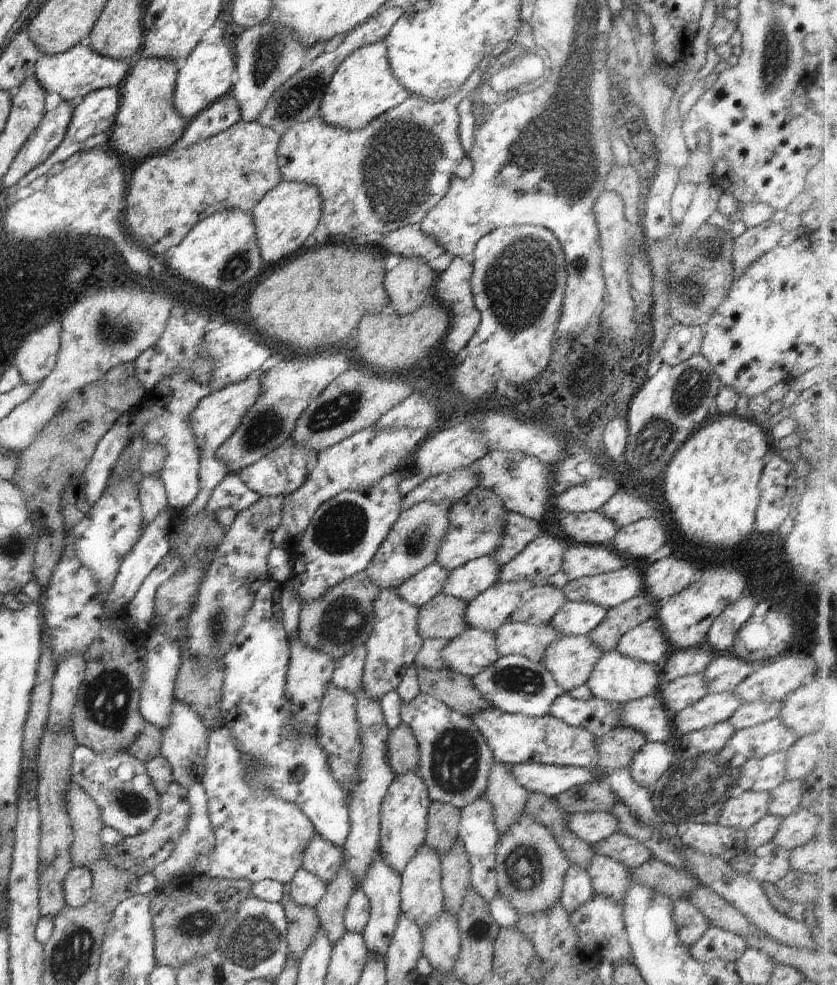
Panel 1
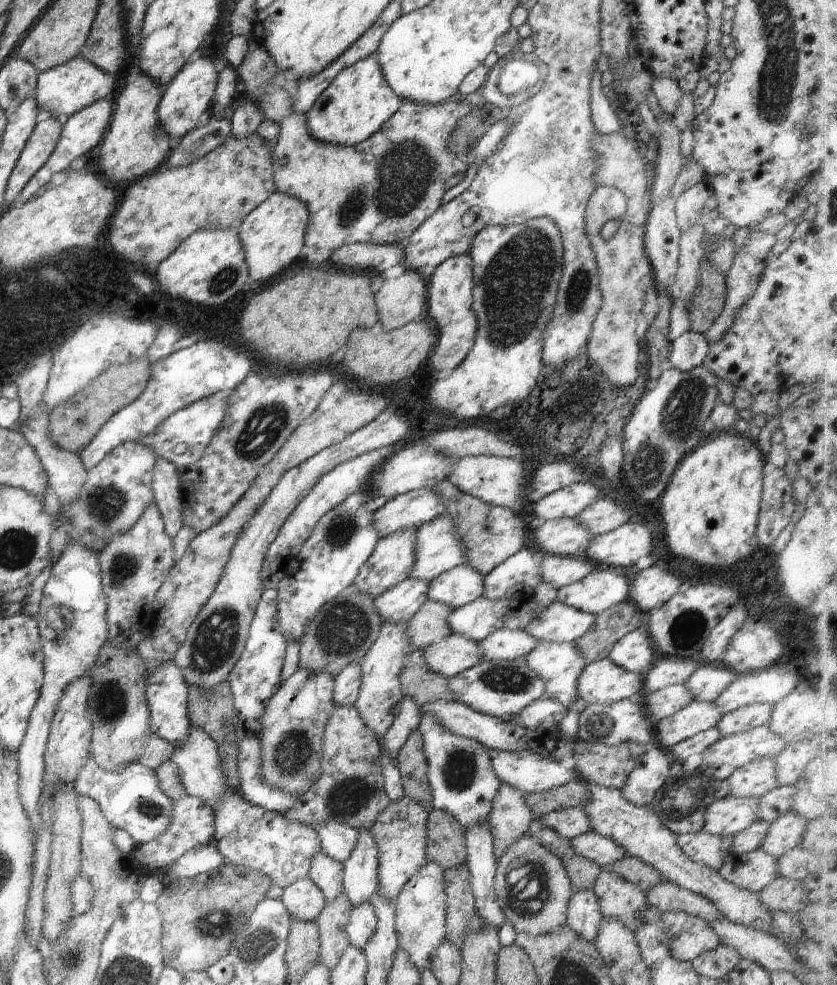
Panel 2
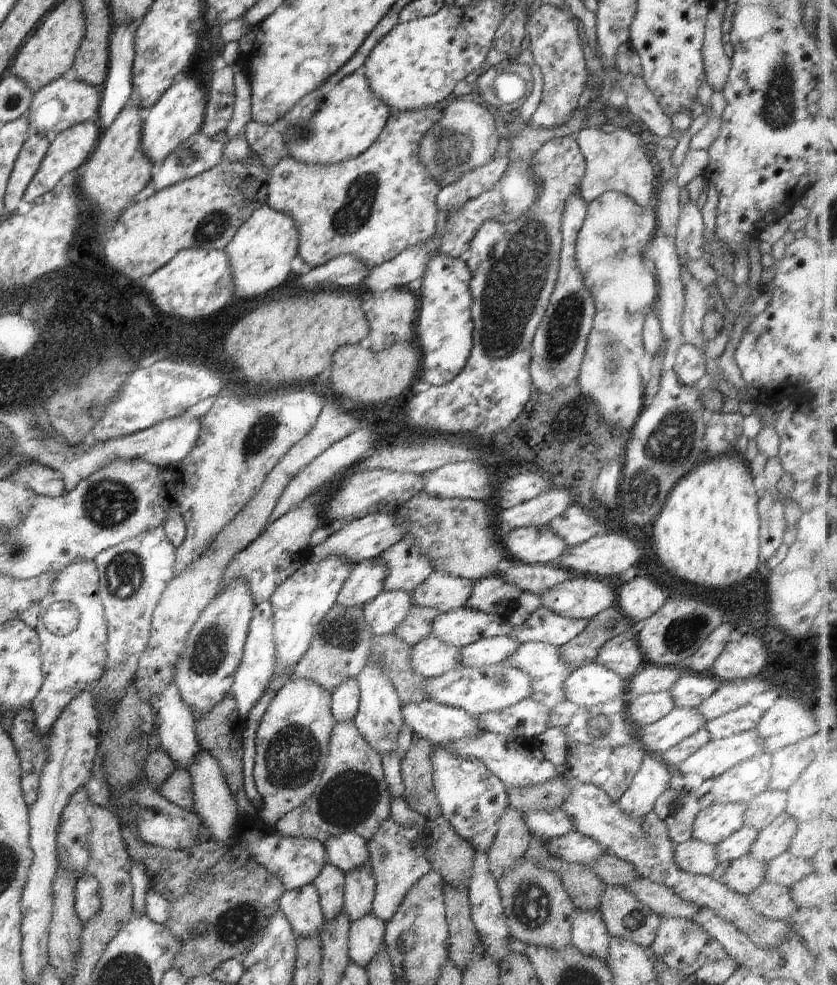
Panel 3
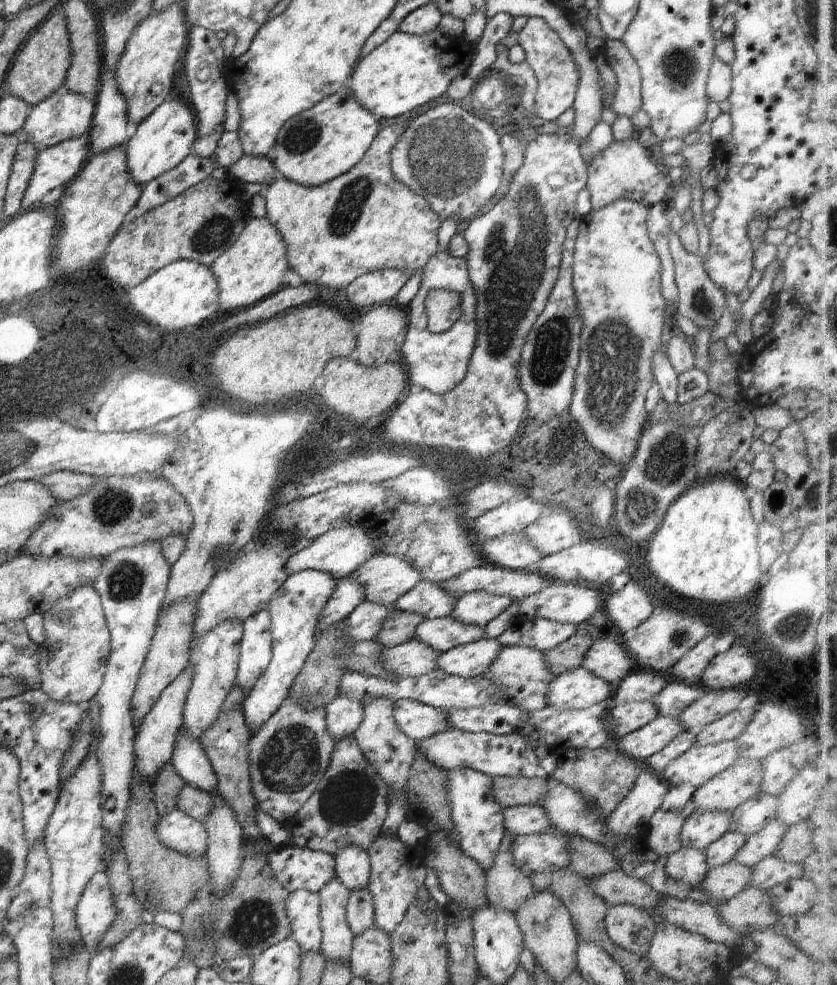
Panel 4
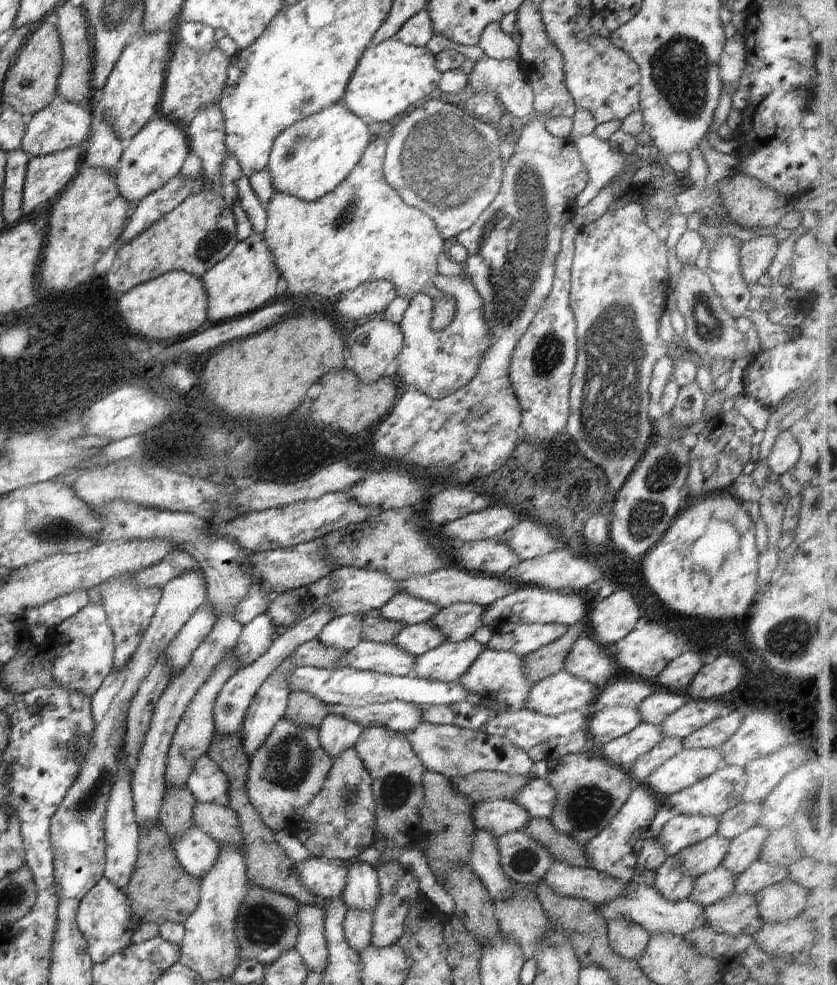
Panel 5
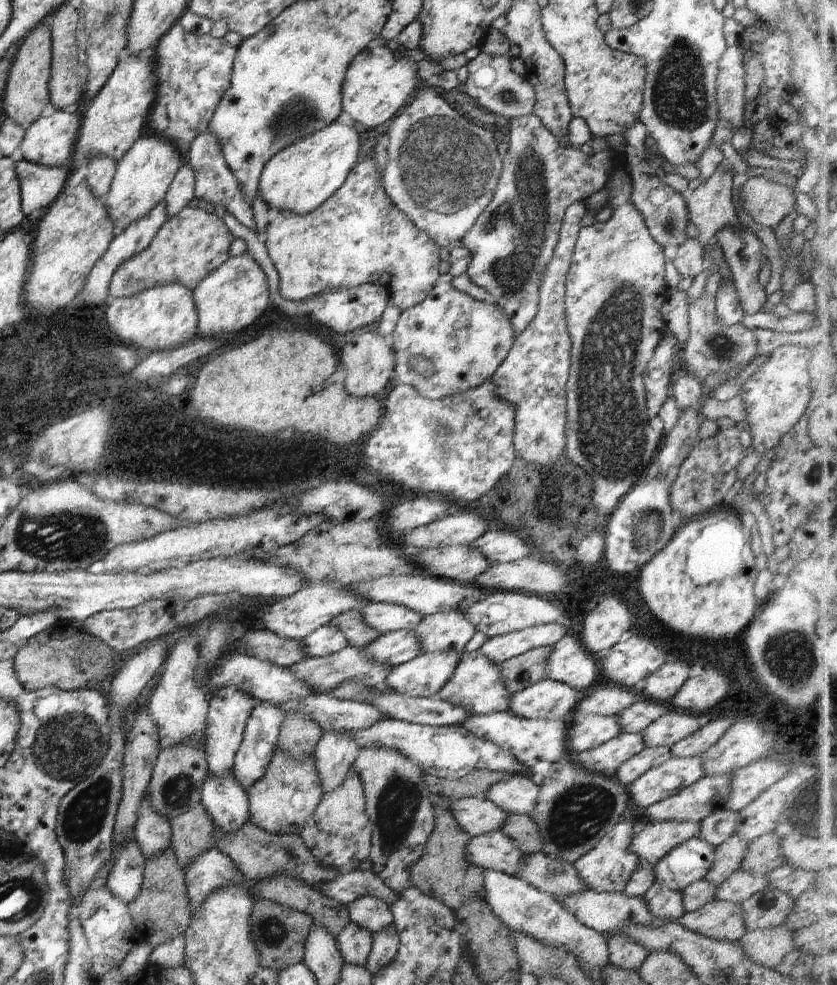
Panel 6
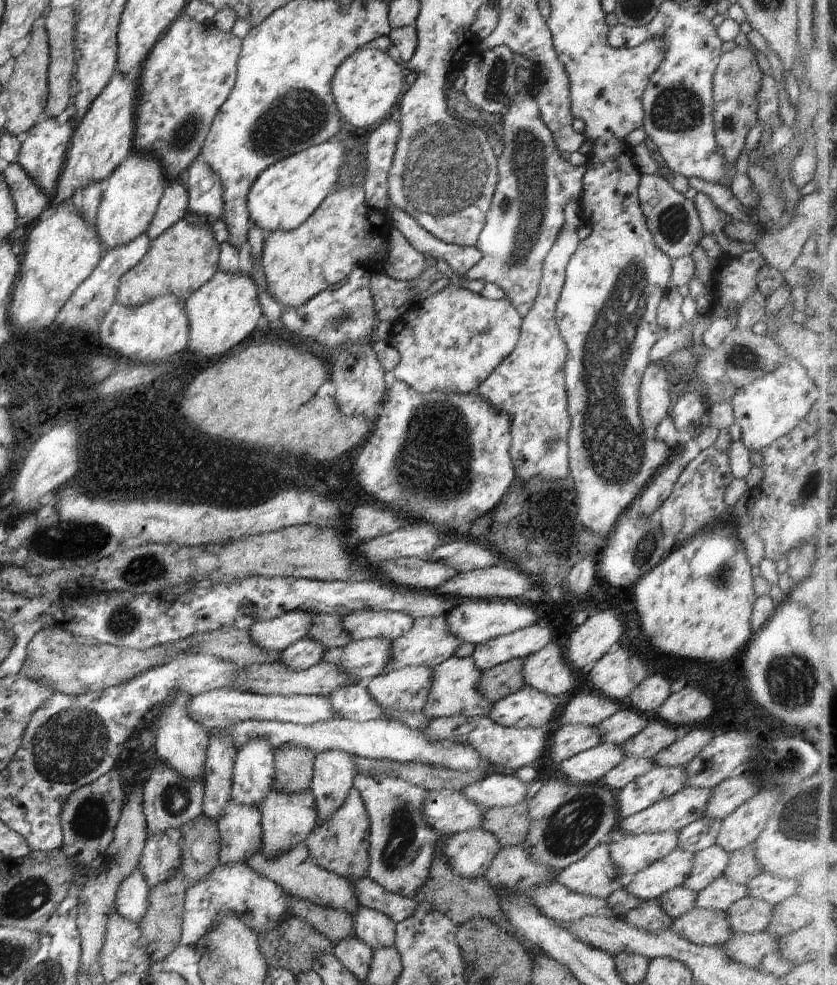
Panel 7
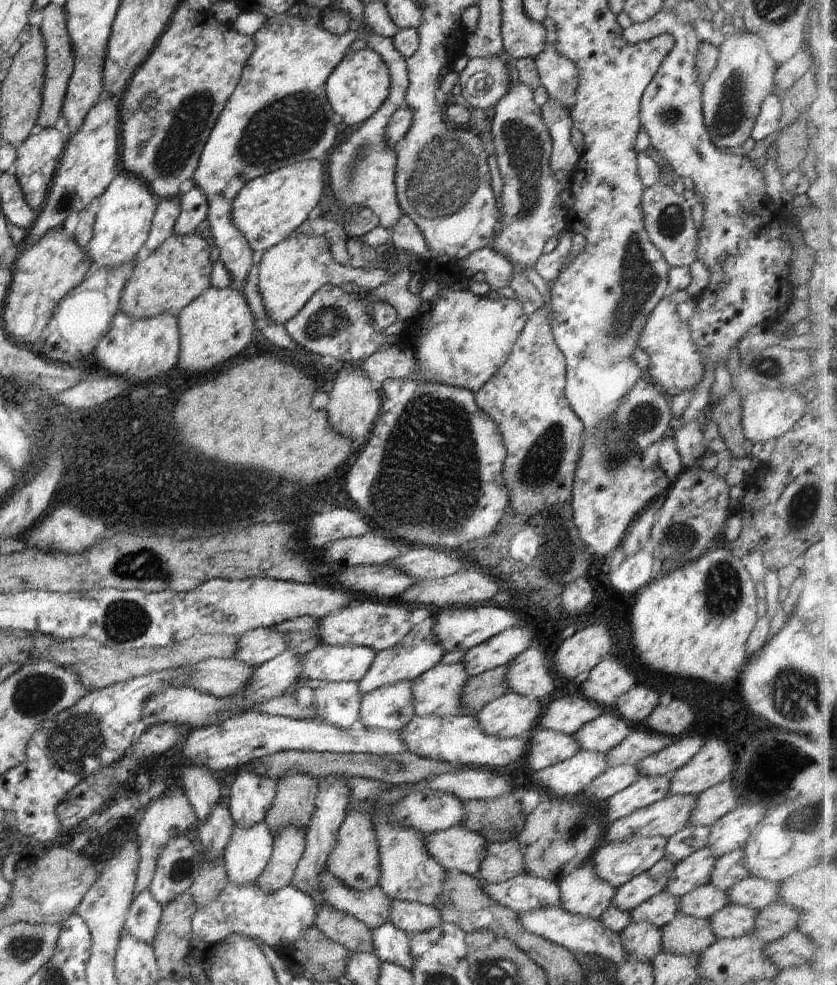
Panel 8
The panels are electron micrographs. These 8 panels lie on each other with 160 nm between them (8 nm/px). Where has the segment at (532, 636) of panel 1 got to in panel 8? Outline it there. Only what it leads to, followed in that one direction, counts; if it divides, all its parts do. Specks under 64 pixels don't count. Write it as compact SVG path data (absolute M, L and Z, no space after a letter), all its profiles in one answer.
M411 682L374 689L361 698L359 715L360 726L386 732L400 731L414 716Z

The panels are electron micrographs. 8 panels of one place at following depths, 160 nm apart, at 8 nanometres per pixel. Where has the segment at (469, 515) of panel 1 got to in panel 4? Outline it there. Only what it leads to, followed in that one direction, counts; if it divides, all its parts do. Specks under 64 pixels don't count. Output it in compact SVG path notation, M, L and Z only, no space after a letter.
M376 552L348 578L354 578L363 588L364 601L384 606L392 606L422 580L410 561L384 552Z

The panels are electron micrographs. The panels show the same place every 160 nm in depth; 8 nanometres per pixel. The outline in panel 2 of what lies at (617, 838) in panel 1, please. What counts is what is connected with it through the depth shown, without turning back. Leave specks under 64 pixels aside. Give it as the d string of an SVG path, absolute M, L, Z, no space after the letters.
M592 830L573 838L570 842L576 853L602 868L612 861L616 862L627 856L622 847Z

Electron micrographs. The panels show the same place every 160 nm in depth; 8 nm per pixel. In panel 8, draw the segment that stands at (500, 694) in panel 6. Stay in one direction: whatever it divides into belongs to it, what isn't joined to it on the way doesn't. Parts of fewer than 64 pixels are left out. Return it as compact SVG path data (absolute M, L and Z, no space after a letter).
M438 663L411 682L414 715L443 717L464 715L461 690L470 678L462 663Z

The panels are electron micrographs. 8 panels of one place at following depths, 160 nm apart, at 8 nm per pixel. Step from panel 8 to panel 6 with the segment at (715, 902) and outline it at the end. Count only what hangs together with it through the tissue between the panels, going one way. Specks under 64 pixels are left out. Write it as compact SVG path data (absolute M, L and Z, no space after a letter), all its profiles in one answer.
M744 871L733 872L715 888L714 900L740 905L753 894L768 888L767 876L753 875Z

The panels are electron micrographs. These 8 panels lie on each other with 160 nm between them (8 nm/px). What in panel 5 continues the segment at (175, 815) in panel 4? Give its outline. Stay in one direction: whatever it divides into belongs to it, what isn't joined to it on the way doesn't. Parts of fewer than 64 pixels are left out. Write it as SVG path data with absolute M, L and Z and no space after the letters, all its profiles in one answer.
M193 826L172 841L175 855L182 868L196 879L202 880L216 864L221 848L211 836Z

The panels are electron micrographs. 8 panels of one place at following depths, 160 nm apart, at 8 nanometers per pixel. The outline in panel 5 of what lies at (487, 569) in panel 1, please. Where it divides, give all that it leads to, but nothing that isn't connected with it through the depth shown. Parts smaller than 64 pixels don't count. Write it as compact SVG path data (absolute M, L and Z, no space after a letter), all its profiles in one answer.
M400 592L396 593L378 610L379 615L384 619L402 625L428 623L438 611L437 606L431 602Z

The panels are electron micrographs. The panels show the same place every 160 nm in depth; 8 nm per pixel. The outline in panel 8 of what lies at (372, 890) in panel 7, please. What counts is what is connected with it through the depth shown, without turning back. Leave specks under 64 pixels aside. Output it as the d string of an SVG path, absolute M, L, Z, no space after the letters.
M392 901L389 922L408 935L423 933L443 922L436 907L408 901Z

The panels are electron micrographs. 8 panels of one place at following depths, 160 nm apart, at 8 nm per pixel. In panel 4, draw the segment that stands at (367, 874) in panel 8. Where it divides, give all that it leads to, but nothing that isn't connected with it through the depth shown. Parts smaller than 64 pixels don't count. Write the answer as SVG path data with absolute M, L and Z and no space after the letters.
M354 735L342 737L335 742L335 749L332 753L329 767L324 773L322 780L319 780L316 785L316 790L314 790L312 796L304 803L304 806L302 806L292 821L288 821L284 826L292 835L293 844L298 845L300 848L322 851L332 856L348 845L354 845L367 851L382 832L381 826L387 815L387 792L386 783L359 749Z

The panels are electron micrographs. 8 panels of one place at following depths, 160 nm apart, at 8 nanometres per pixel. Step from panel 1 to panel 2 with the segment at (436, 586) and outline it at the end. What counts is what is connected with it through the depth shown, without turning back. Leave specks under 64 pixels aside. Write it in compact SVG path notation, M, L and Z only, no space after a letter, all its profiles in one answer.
M408 578L374 599L374 608L381 621L407 623L428 600L429 583Z

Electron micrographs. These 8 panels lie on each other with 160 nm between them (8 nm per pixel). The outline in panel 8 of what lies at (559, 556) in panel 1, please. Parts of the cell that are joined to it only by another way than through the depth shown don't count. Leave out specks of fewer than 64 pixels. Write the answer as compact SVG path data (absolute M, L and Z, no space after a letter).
M433 616L426 618L423 622L413 625L412 630L402 638L402 640L392 648L376 653L374 662L370 665L369 671L362 677L358 683L359 695L361 697L371 693L374 689L386 687L402 681L412 682L427 670L434 668L445 650L431 639L433 633Z

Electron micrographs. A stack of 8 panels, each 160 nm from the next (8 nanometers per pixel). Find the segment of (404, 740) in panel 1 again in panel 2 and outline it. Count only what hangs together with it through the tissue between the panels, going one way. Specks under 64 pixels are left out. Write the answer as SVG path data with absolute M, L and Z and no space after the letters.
M416 729L397 756L397 767L405 795L412 797L422 808L432 810L431 790L427 782L428 763L423 749L423 734Z

